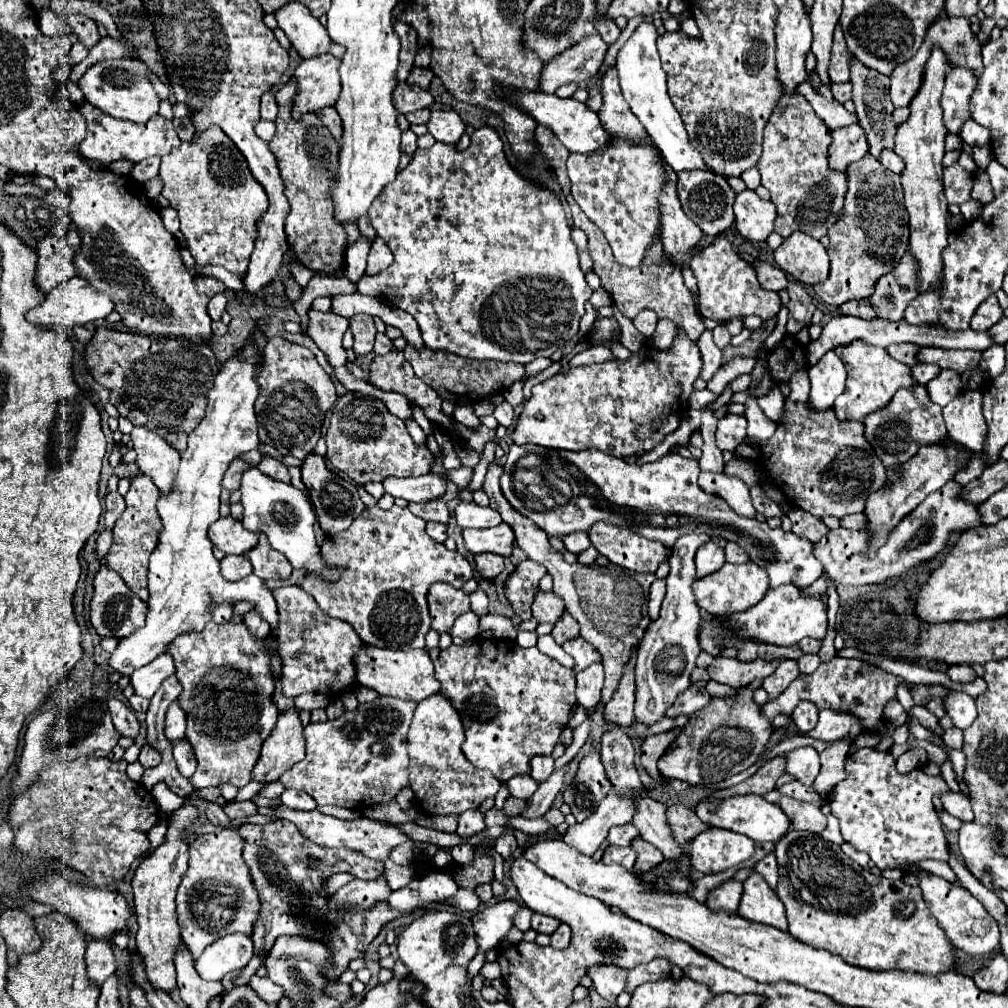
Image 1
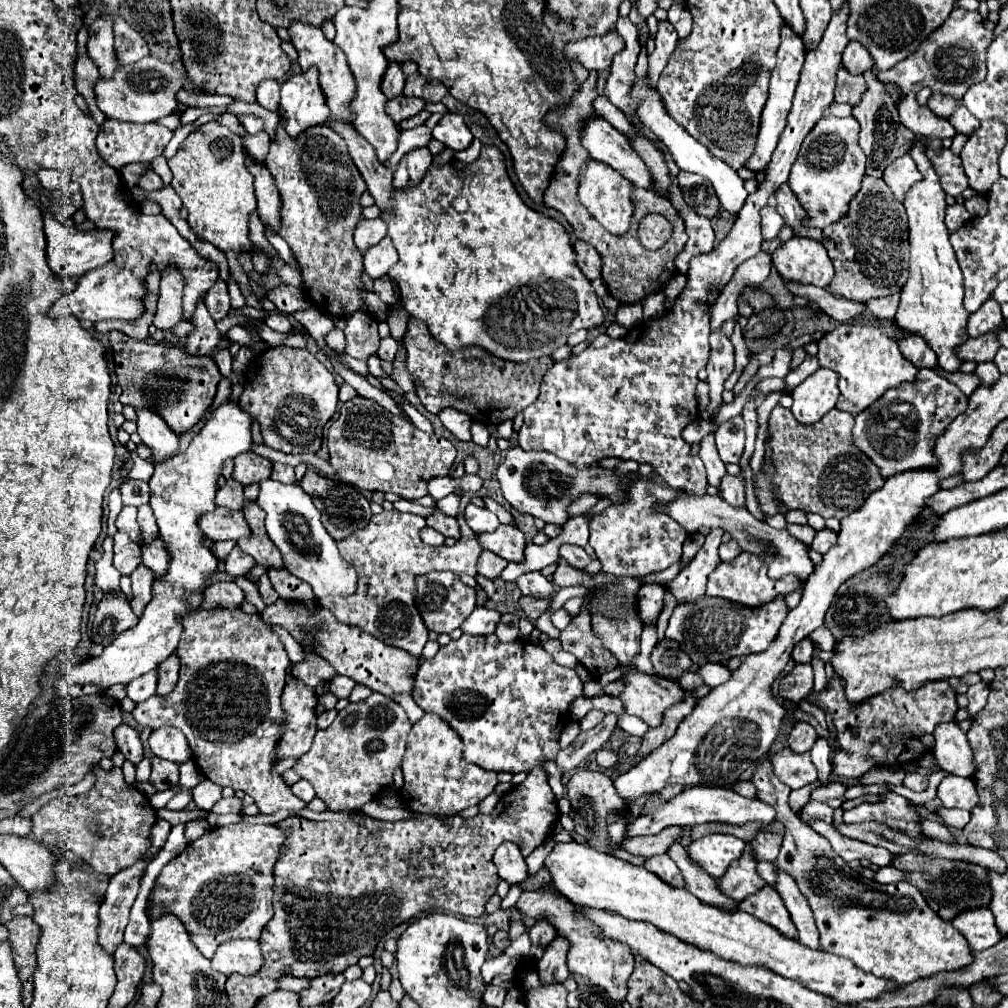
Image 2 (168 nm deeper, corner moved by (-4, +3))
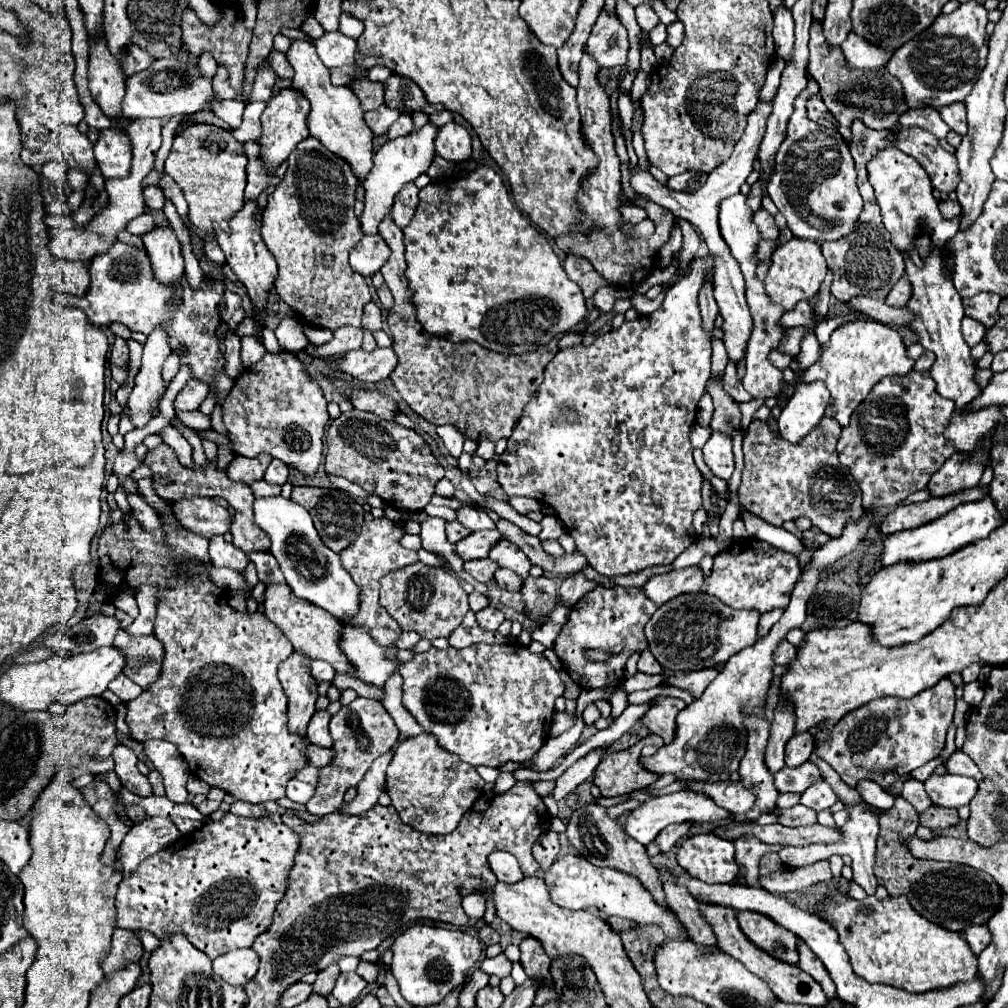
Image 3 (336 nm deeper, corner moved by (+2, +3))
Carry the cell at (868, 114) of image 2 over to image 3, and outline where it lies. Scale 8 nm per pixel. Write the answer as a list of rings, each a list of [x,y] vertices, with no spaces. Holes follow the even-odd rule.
[[[862,120],[852,122],[852,140],[850,140],[850,152],[856,162],[858,170],[858,188],[864,200],[874,198],[874,190],[868,182],[868,170],[866,164],[884,148],[896,146],[896,134],[894,130],[874,130],[868,128]]]

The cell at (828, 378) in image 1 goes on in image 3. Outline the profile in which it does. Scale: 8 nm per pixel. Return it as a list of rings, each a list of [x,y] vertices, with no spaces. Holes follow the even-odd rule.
[[[822,380],[798,382],[778,418],[780,434],[792,444],[800,442],[824,416],[828,404],[828,388]]]

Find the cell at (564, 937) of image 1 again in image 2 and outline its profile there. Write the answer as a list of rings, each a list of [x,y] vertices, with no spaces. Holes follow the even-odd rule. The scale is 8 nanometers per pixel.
[[[558,936],[546,948],[544,956],[536,962],[536,972],[542,982],[564,982],[570,976],[566,968],[566,952],[568,952],[568,942],[562,936]]]

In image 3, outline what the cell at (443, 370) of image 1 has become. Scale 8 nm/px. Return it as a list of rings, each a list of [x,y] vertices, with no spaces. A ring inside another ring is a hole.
[[[392,208],[380,222],[378,230],[392,250],[388,262],[382,266],[380,272],[394,296],[394,306],[388,312],[388,328],[394,340],[392,348],[398,356],[398,366],[390,374],[396,390],[416,414],[432,424],[458,426],[458,430],[466,438],[476,442],[486,438],[508,438],[522,414],[522,408],[532,400],[534,392],[538,390],[544,368],[558,352],[558,338],[554,338],[550,344],[540,346],[540,350],[522,356],[498,354],[482,348],[476,342],[454,344],[442,338],[432,338],[426,330],[422,330],[416,318],[416,310],[410,306],[410,290],[404,278],[406,260],[402,230],[398,230],[392,218]]]

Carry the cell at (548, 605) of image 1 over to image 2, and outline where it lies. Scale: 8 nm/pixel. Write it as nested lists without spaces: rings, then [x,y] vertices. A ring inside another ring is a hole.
[[[528,572],[516,578],[516,586],[520,588],[522,594],[530,594],[530,596],[552,596],[556,594],[556,586],[552,582],[548,582],[540,572]]]

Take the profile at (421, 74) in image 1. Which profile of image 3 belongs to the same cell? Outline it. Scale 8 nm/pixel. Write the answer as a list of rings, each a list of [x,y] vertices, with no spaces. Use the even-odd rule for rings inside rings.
[[[392,74],[384,82],[384,86],[386,86],[386,104],[392,108],[406,110],[408,114],[412,114],[416,110],[424,110],[426,114],[434,114],[434,112],[444,110],[442,104],[428,104],[420,86],[404,76]]]

